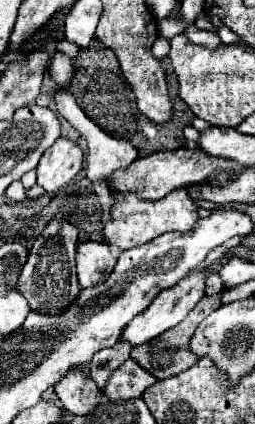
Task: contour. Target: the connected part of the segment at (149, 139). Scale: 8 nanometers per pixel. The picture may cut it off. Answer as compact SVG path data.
M93 38L91 46L87 46L85 50L79 48L79 54L73 58L73 64L77 66L77 74L73 76L73 82L69 82L69 90L77 98L79 108L99 128L107 130L109 134L113 134L117 138L127 138L141 156L147 156L147 154L159 152L159 150L177 150L177 148L185 146L183 130L185 130L185 126L191 126L191 122L195 118L195 114L189 110L189 106L185 106L179 98L173 98L175 114L173 114L171 122L167 122L167 124L153 124L151 120L141 116L135 106L135 96L121 76L117 56L113 54L113 50L105 48L105 44L99 42L99 38Z

